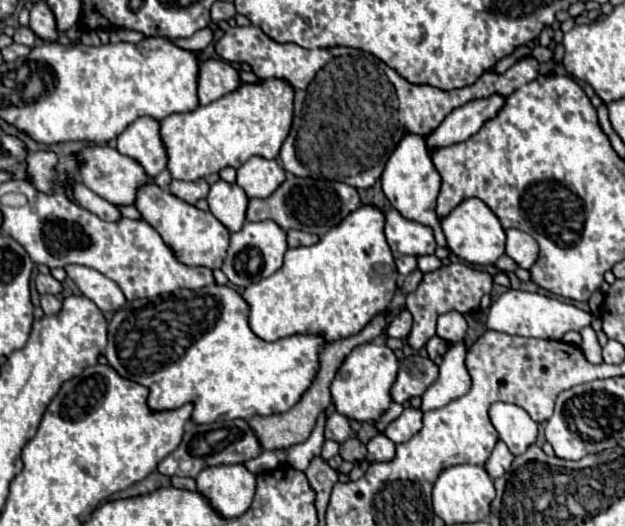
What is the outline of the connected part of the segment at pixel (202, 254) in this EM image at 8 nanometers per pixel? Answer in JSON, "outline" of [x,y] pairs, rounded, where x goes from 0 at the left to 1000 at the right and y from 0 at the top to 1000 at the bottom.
{"outline":[[[246,346],[230,350],[230,357],[224,357],[224,365],[218,365],[214,392],[221,395],[224,411],[253,437],[253,445],[262,452],[262,460],[282,479],[288,498],[294,498],[301,506],[330,506],[336,513],[355,506],[362,475],[365,475],[365,460],[368,460],[368,441],[365,441],[365,433],[358,433],[358,426],[352,426],[352,418],[346,418],[339,411],[339,403],[317,399],[314,392],[259,361]]]}

